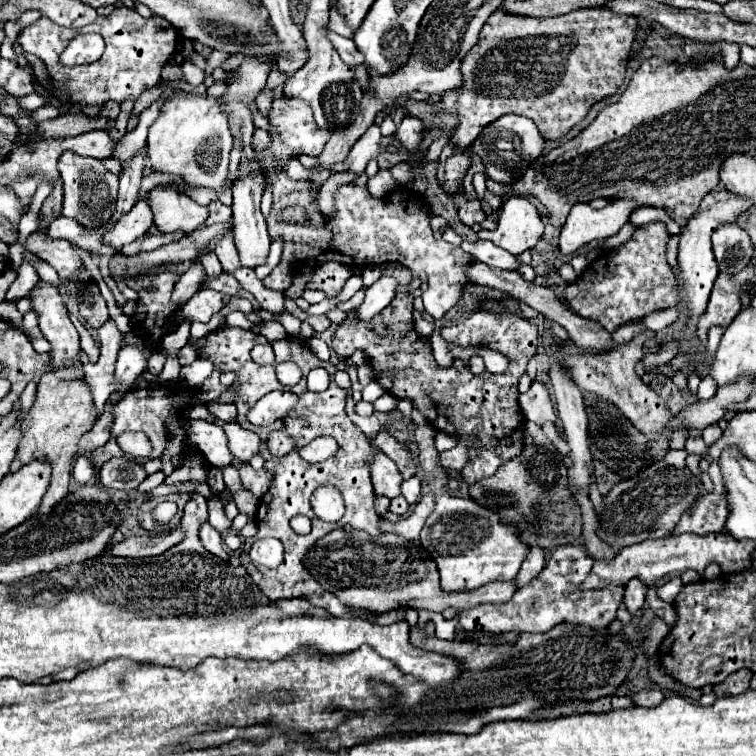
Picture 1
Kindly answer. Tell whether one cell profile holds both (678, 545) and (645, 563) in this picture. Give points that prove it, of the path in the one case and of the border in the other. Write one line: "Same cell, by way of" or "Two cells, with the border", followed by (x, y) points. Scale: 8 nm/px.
Same cell, by way of (663, 555)

